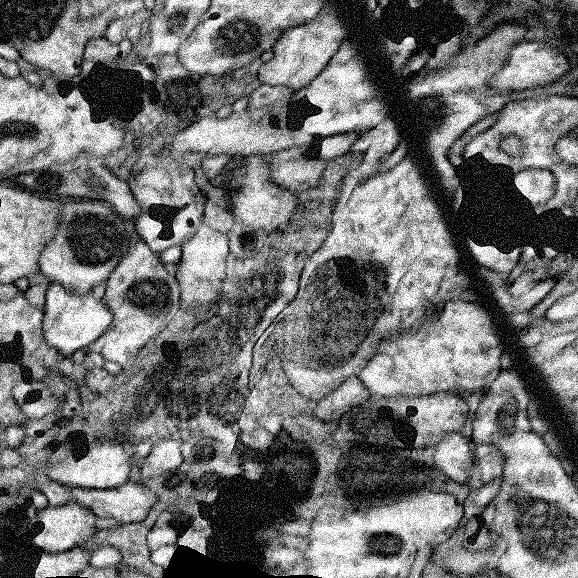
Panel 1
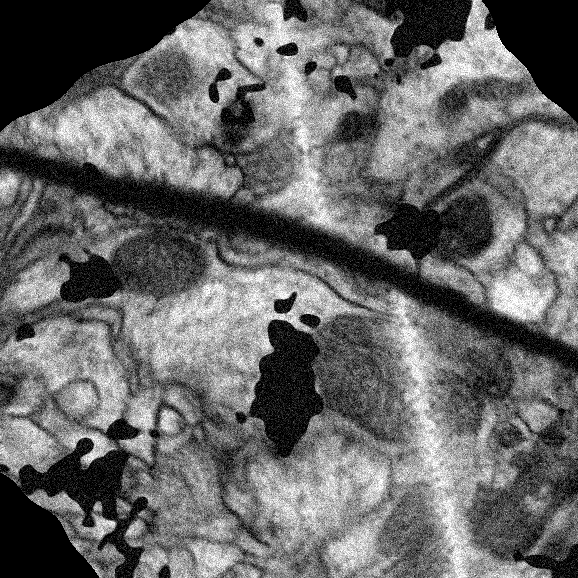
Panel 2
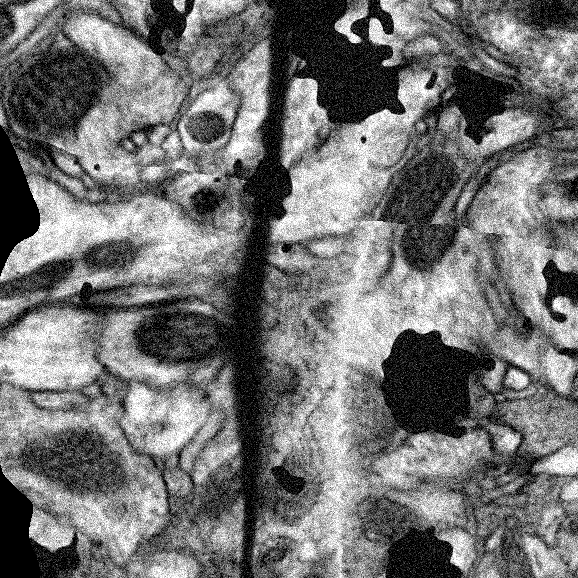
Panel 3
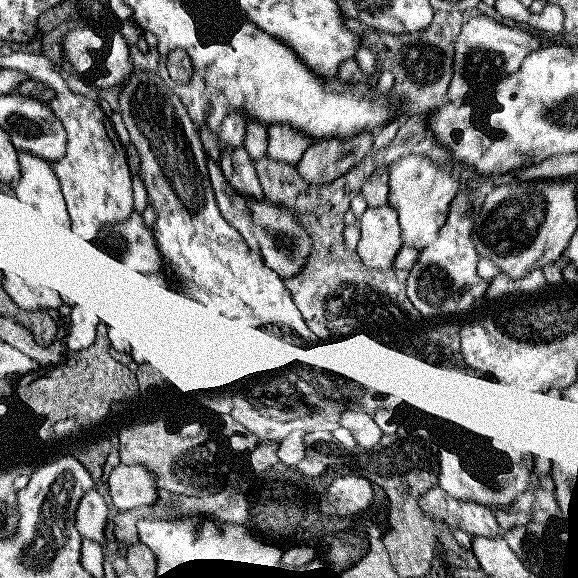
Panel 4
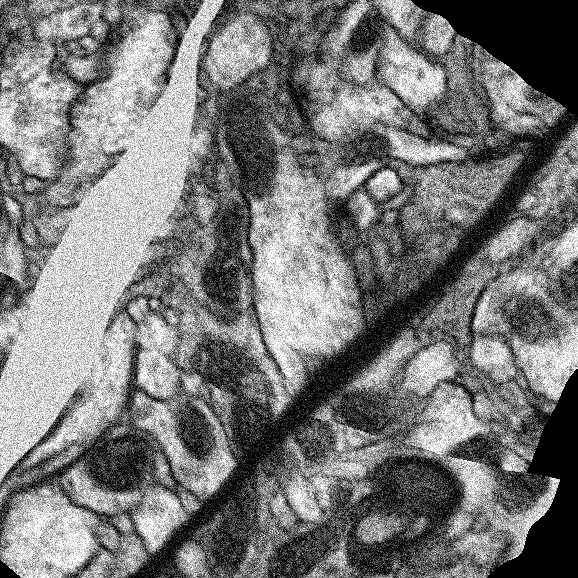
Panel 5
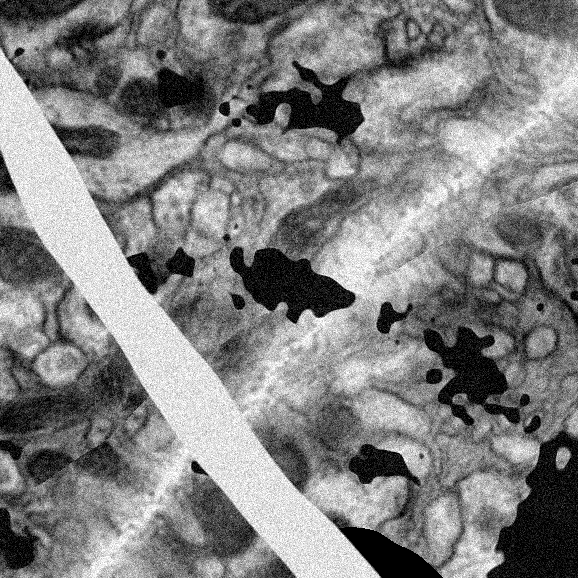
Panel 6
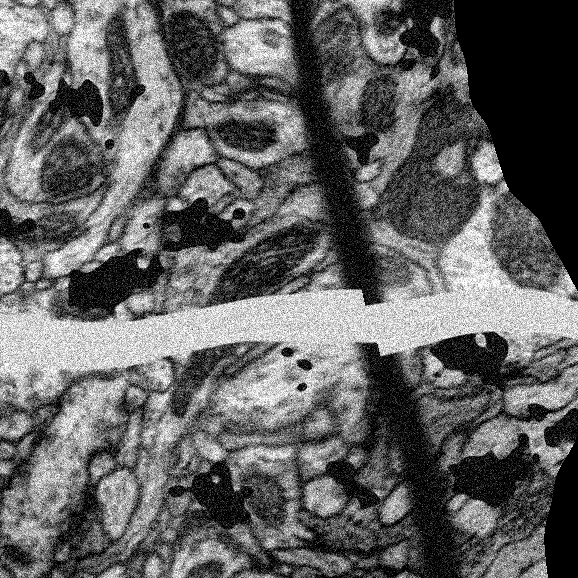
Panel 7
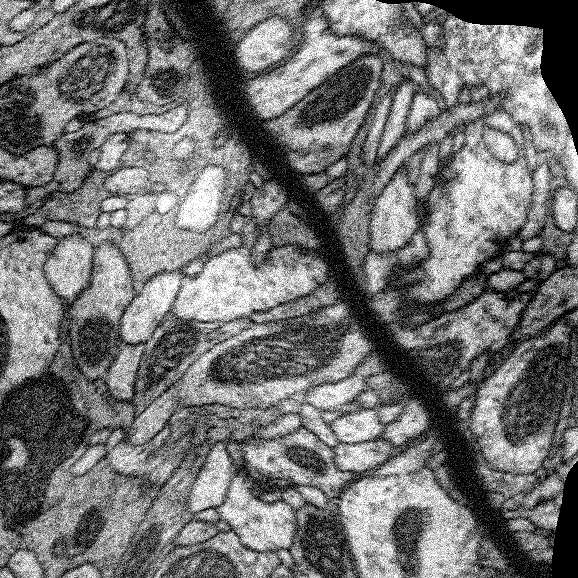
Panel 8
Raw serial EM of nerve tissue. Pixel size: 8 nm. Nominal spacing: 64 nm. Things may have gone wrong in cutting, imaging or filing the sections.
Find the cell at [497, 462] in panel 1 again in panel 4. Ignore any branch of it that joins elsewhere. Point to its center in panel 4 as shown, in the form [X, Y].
[91, 513]

